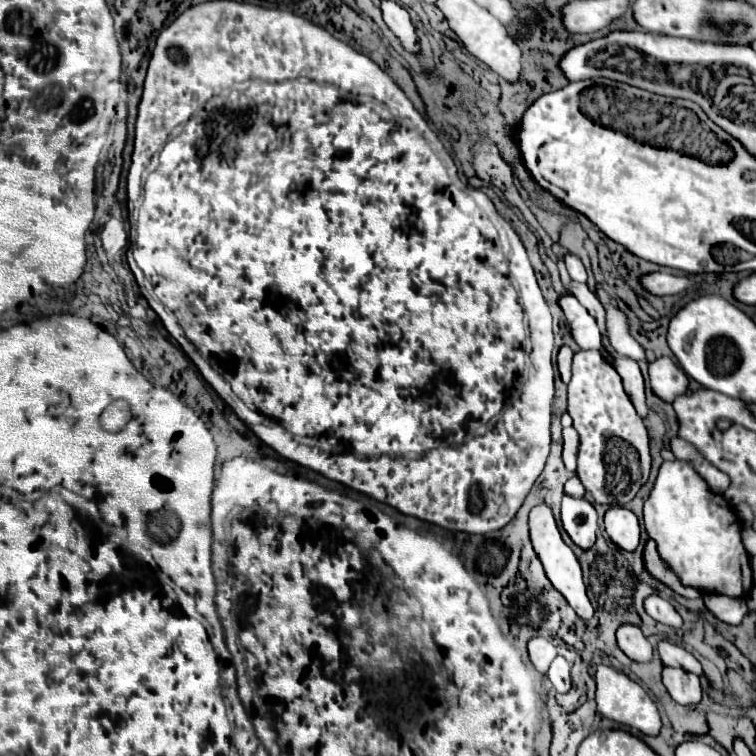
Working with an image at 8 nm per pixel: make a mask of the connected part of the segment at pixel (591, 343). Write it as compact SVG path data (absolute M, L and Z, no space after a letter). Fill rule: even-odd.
M563 295L559 299L559 305L565 311L565 317L567 317L567 323L569 323L569 329L577 347L601 351L603 337L595 319L587 313L587 309L573 295Z

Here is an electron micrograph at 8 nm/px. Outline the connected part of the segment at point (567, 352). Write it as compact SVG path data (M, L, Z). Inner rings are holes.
M561 347L559 355L557 355L557 367L559 367L563 383L569 383L569 379L571 379L571 359L573 359L573 349Z

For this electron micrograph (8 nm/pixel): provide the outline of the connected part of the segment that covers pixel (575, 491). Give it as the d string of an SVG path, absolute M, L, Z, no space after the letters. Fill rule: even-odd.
M573 475L571 479L567 479L565 491L567 491L567 495L571 495L571 497L583 497L583 495L585 495L585 489L583 489L583 485L581 485L581 481L579 481L577 475Z

